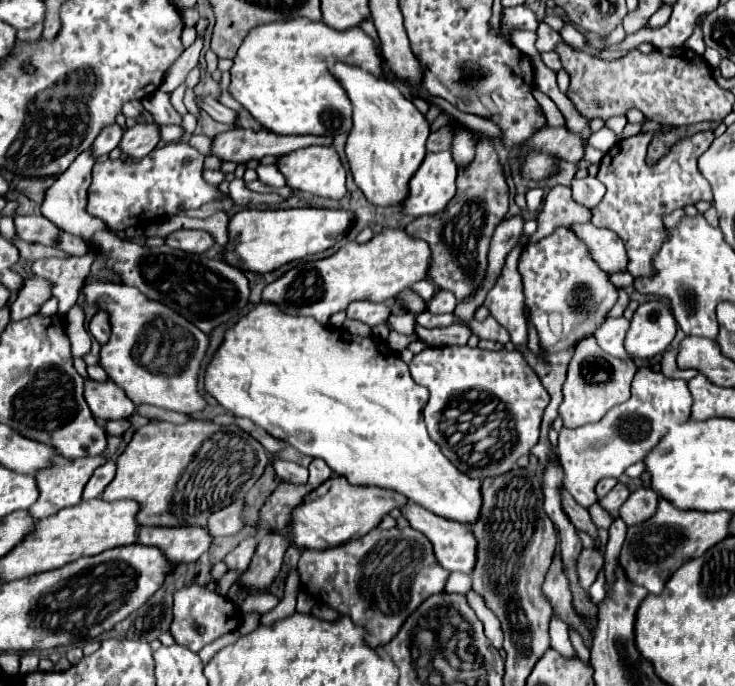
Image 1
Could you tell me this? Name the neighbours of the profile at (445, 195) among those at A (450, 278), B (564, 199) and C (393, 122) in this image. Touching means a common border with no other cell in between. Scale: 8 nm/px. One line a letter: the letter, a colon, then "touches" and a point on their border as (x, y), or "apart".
A: touches (449, 200)
B: apart
C: touches (411, 178)

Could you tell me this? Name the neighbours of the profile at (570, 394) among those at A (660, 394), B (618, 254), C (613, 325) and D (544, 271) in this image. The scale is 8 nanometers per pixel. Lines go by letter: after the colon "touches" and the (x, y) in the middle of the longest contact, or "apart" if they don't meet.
A: touches (609, 408)
B: apart
C: touches (606, 351)
D: touches (582, 339)

